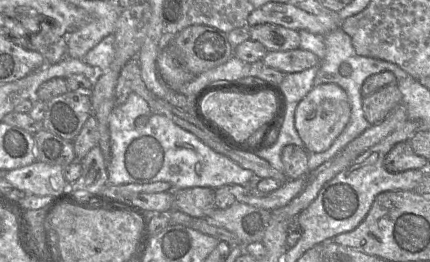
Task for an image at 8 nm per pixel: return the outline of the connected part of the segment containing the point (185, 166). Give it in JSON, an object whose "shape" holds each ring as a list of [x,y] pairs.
{"shape":[[[135,92],[130,93],[127,100],[123,104],[114,107],[109,117],[109,131],[110,131],[111,152],[110,152],[110,163],[108,164],[108,183],[112,185],[147,184],[147,183],[165,181],[169,182],[172,185],[173,190],[181,190],[193,187],[206,187],[215,190],[225,185],[248,186],[248,182],[255,175],[251,170],[244,169],[238,163],[234,162],[225,155],[215,152],[209,146],[204,144],[194,134],[182,129],[180,126],[175,124],[167,117],[153,112],[150,109],[148,103]]]}

